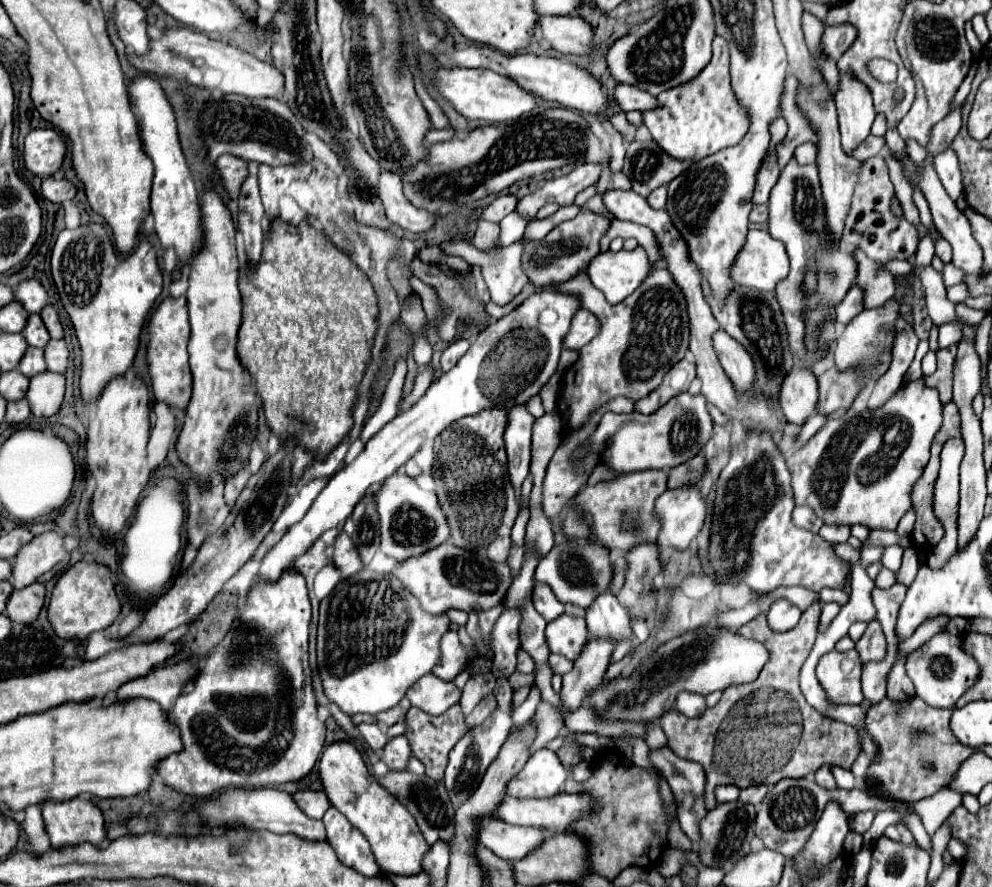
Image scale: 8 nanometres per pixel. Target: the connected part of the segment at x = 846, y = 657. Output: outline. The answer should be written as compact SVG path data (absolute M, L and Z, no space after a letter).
M831 650L817 664L817 680L831 704L861 704L861 658L857 650Z

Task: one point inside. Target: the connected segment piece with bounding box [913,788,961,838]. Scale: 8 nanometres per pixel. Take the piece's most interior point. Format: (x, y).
(933, 810)

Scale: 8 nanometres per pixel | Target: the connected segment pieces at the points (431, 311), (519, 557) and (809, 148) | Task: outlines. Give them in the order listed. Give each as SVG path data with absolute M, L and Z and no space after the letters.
M411 276L409 282L413 284L413 290L415 290L415 292L421 296L421 300L423 300L423 308L425 308L427 320L435 320L435 316L437 316L437 294L435 294L435 290L433 290L431 286L423 284L423 282L421 282L419 278L415 278L415 276Z
M517 546L517 548L511 550L511 554L507 558L507 564L513 570L513 580L515 580L517 572L521 572L521 564L523 564L523 548L521 546Z
M807 142L807 144L801 144L795 148L795 154L793 158L797 160L797 164L815 164L815 158L817 158L817 150L815 150L815 144Z

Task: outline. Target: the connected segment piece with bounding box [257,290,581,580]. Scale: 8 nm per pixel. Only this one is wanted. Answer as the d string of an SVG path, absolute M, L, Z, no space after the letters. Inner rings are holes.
M541 290L525 298L523 304L519 304L513 312L491 322L483 332L479 332L467 354L437 382L433 382L417 404L405 412L399 412L365 444L365 450L353 462L345 464L329 478L327 486L315 498L303 520L293 524L265 554L257 578L277 580L281 572L293 566L297 556L301 556L325 530L337 528L345 522L371 484L383 482L387 476L391 476L423 446L423 442L439 436L451 422L463 416L473 416L483 408L509 410L539 394L541 386L545 386L551 374L557 370L565 332L569 332L569 324L579 308L581 300L577 300L573 294ZM521 330L539 334L521 334Z

